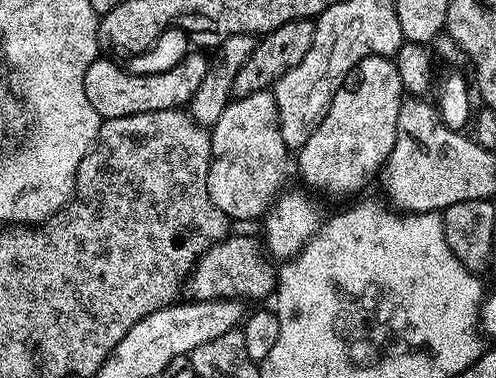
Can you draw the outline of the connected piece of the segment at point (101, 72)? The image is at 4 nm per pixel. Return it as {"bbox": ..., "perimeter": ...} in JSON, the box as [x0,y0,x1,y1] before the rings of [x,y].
{"bbox":[86,51,210,120],"perimeter":[[[192,51],[196,52],[182,57],[173,68],[168,68],[165,72],[152,72],[149,76],[135,76],[134,73],[119,68],[115,59],[112,61],[98,58],[92,63],[90,70],[86,70],[86,98],[104,120],[187,105],[198,86],[202,86],[202,78],[206,78],[210,63],[209,57],[203,51]]]}

